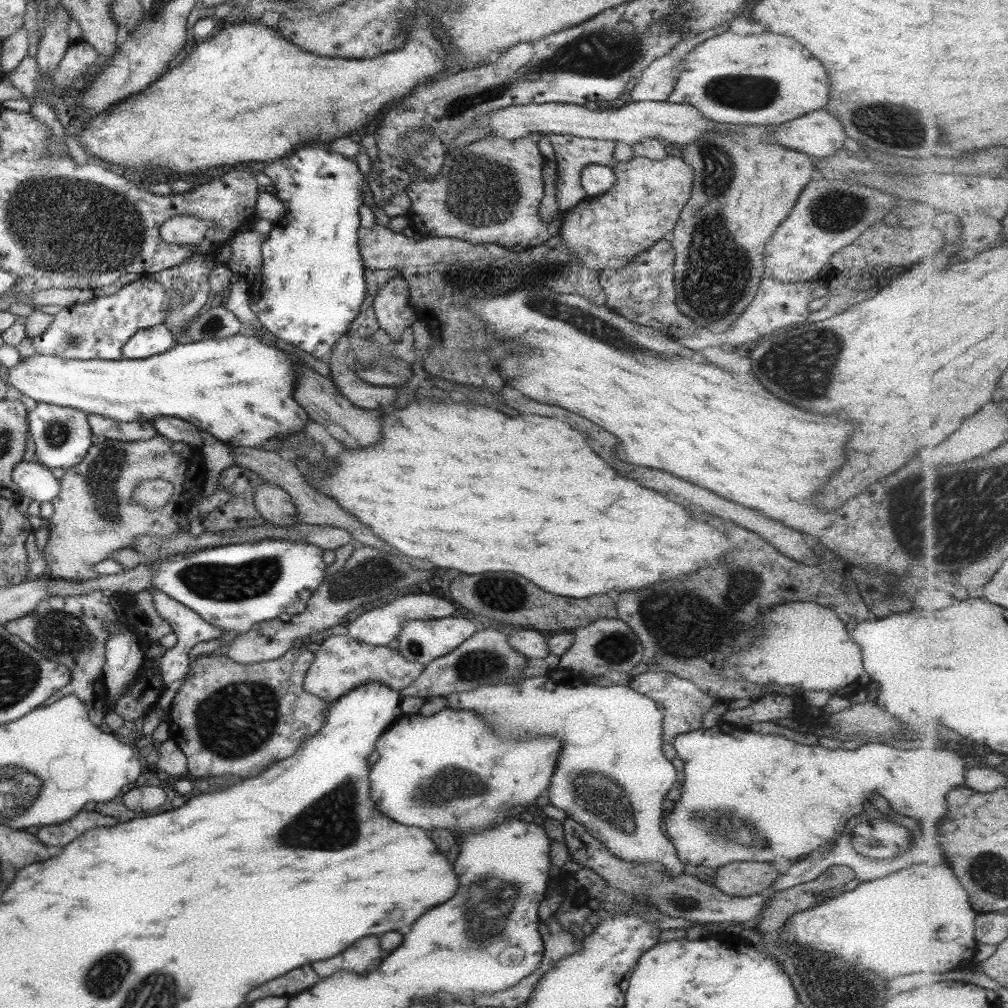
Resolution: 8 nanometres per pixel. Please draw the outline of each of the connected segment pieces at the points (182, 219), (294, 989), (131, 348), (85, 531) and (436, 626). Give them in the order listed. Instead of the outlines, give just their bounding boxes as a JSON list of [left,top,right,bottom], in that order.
[[158,214,207,246],[245,966,319,1004],[122,324,172,359],[43,435,194,581],[395,616,477,664]]

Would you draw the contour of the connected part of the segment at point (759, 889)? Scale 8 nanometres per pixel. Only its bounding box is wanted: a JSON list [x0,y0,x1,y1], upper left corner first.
[709,862,780,897]

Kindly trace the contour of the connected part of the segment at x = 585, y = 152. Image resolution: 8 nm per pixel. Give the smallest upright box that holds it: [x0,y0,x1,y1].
[547,134,617,212]

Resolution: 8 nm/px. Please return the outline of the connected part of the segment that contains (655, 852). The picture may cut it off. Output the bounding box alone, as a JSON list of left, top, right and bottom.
[441,674,689,878]

